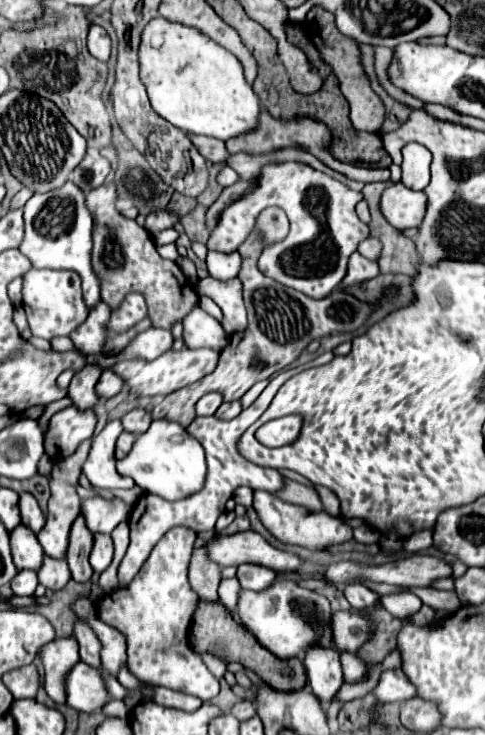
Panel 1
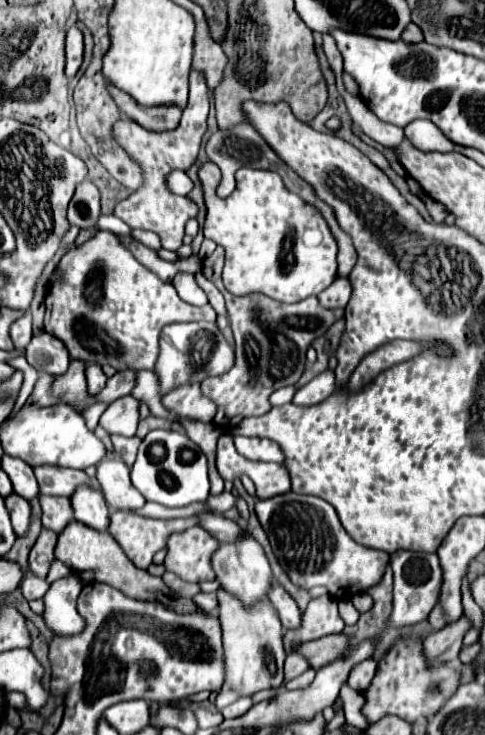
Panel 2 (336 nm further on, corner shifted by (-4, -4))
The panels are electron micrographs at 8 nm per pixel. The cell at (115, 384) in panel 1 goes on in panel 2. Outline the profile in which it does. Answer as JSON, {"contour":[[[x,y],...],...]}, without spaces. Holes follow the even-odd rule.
{"contour":[[[94,363],[86,365],[86,381],[88,381],[88,393],[90,393],[90,397],[94,397],[94,393],[100,393],[102,385],[106,385],[106,379],[108,377],[102,373],[100,365],[94,365]]]}

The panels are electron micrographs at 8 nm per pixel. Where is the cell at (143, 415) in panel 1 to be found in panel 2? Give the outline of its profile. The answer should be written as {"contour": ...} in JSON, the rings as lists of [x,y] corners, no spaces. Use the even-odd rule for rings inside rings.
{"contour":[[[132,395],[120,397],[118,401],[110,403],[106,407],[106,411],[100,417],[100,425],[112,435],[136,435],[136,427],[138,427],[138,401]]]}

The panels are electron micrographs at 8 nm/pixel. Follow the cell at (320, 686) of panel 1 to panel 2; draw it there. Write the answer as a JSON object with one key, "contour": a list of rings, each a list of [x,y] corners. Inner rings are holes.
{"contour":[[[272,583],[270,591],[268,591],[270,603],[274,605],[274,609],[280,615],[280,621],[284,625],[284,629],[294,629],[300,625],[300,609],[296,605],[296,601],[286,593],[286,589],[280,583]]]}

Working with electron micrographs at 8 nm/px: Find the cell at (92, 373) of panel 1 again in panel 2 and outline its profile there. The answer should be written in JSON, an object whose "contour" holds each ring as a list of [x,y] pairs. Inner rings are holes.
{"contour":[[[46,331],[32,337],[30,345],[26,347],[26,359],[36,371],[50,375],[62,375],[70,365],[70,357],[62,341]]]}

